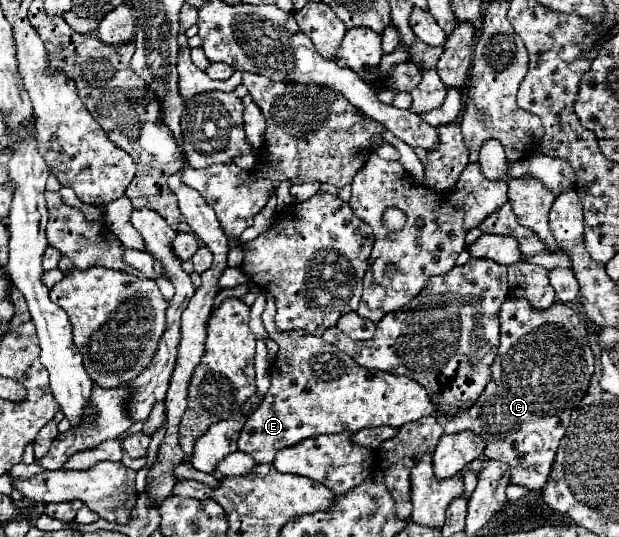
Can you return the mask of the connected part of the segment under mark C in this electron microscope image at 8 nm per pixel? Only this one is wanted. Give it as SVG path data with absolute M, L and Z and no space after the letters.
M506 298L500 308L500 346L496 360L490 366L492 378L484 388L484 394L474 402L472 408L462 410L460 414L436 414L436 422L444 428L446 434L456 434L472 430L482 436L486 442L484 456L508 456L512 484L528 486L530 490L544 488L544 482L550 478L552 462L558 450L558 442L570 424L572 408L584 398L588 384L594 376L594 354L590 350L588 332L578 314L560 302L554 302L548 310L532 310L524 298Z

